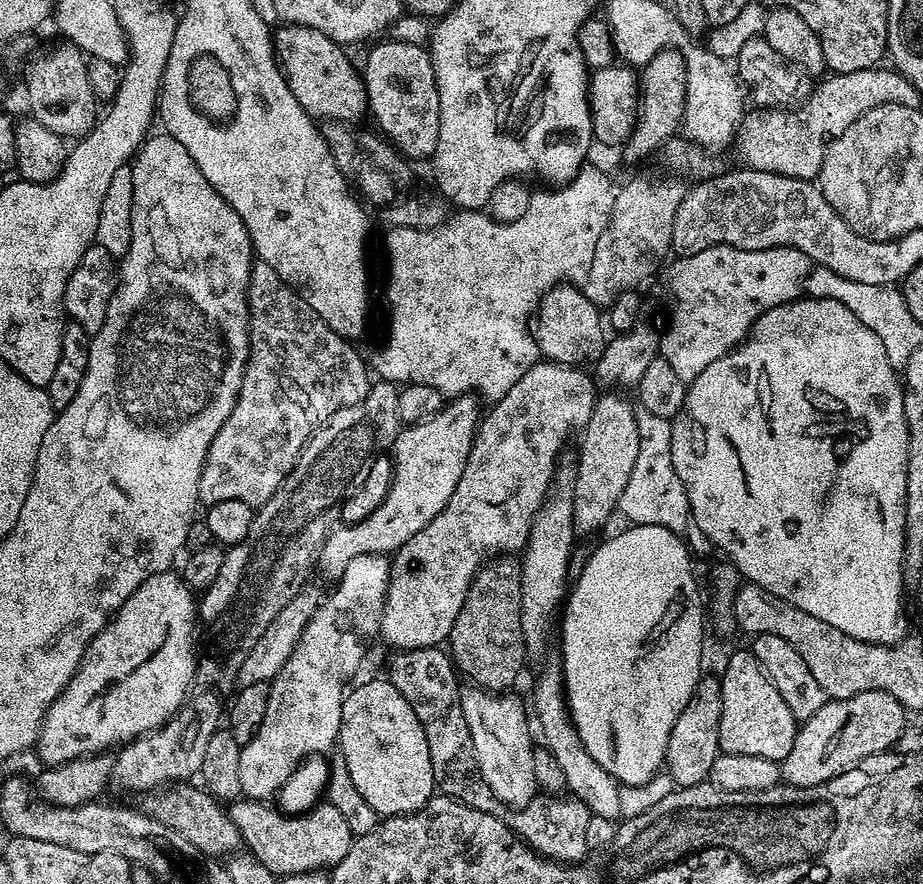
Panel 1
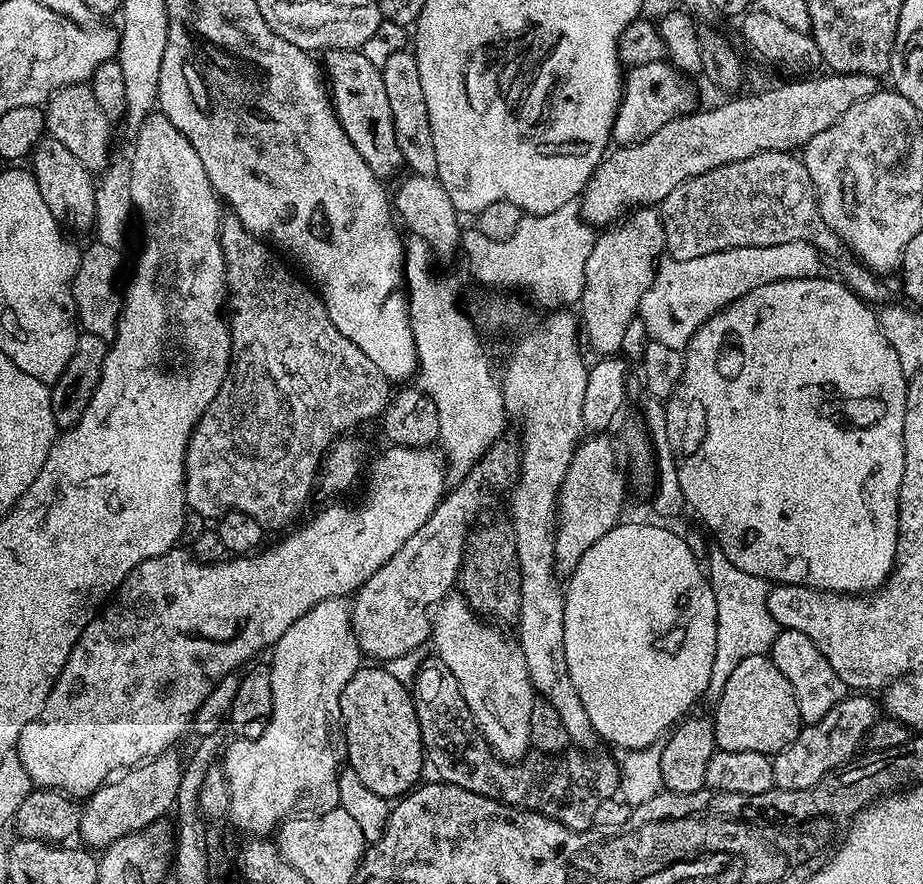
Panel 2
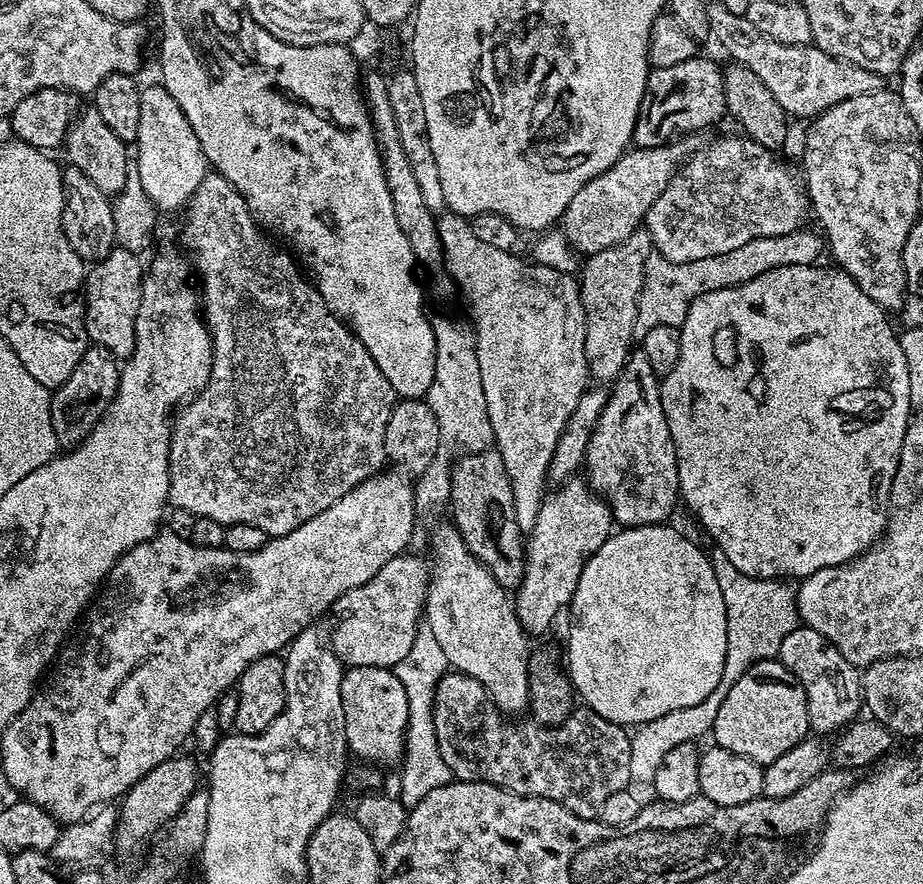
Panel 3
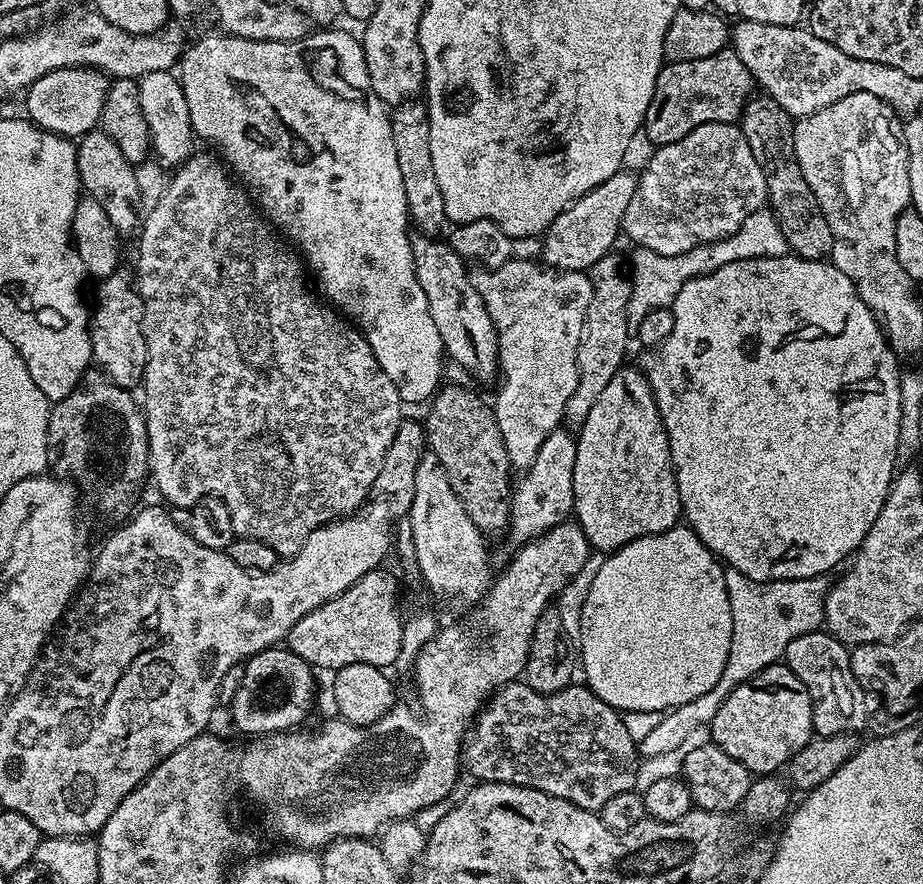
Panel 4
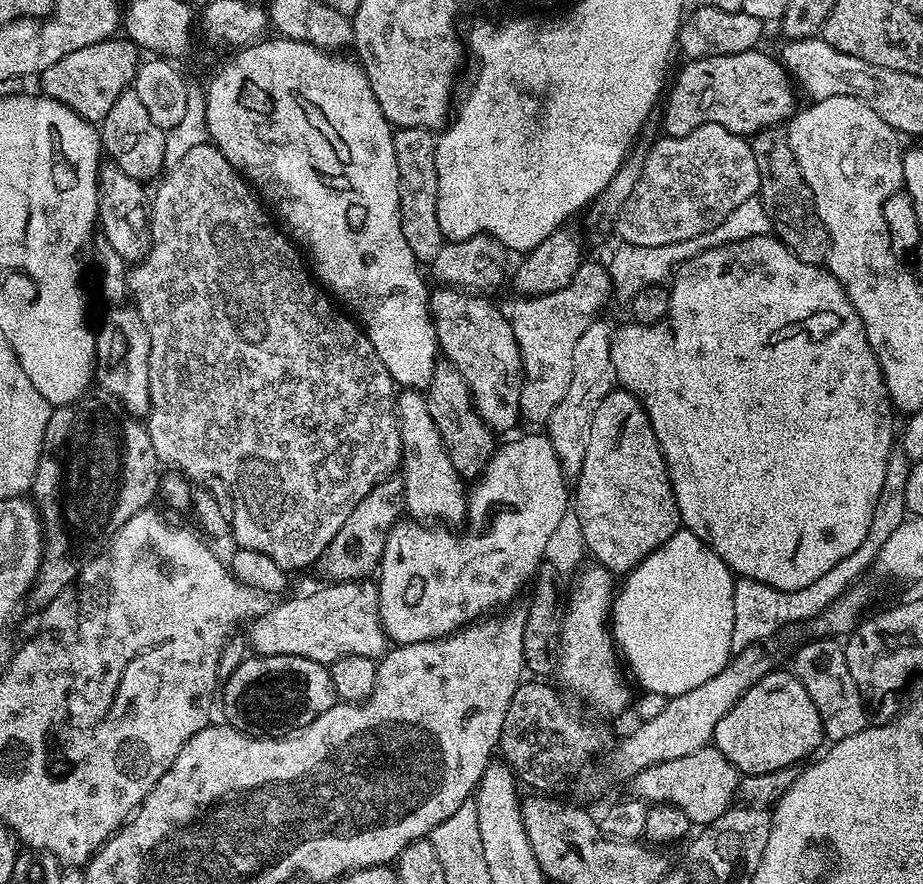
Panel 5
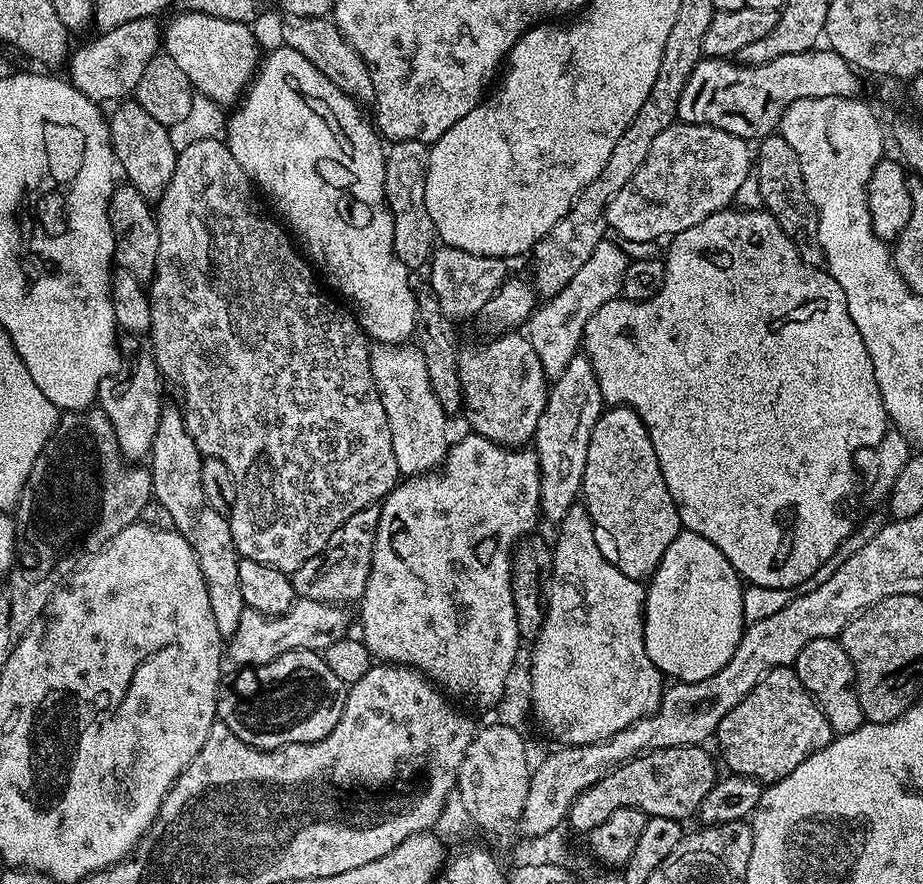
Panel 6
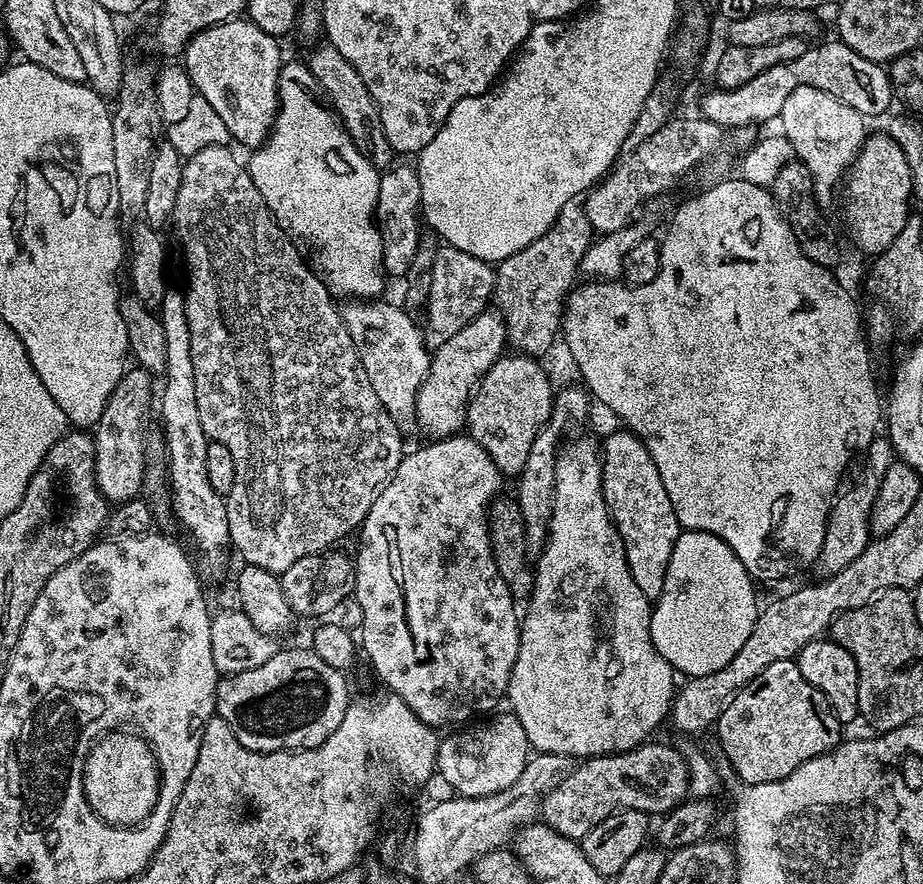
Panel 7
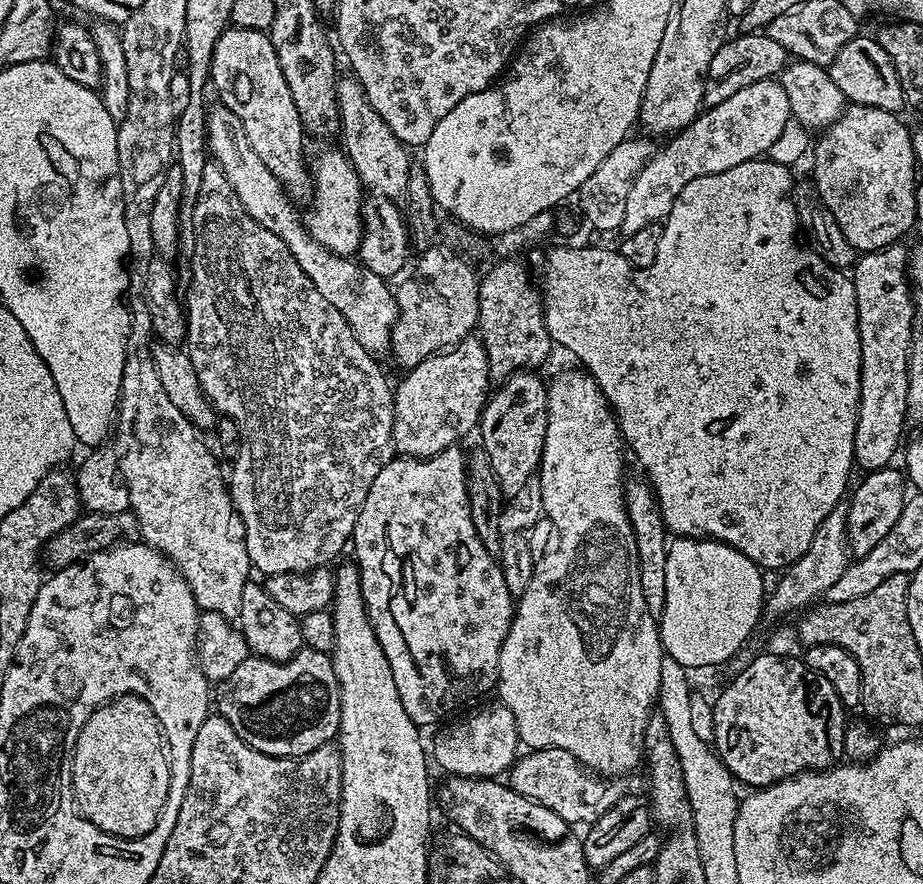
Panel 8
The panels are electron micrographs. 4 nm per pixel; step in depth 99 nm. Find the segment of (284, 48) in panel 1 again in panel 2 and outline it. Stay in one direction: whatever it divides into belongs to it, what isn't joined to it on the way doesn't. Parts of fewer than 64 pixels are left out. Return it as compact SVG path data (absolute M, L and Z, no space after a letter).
M329 48L323 53L322 72L326 77L332 109L336 111L342 130L346 130L346 138L354 142L354 150L362 154L376 176L399 177L400 168L403 169L405 163L394 134L394 113L386 95L386 82L382 82L381 65L377 61L375 64L366 53L355 48Z

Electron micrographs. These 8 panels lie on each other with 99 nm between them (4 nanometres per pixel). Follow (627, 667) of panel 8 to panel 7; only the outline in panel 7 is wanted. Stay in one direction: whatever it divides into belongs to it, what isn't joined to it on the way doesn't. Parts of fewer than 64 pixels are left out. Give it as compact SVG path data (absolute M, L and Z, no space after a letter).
M580 436L577 440L569 439L567 443L561 447L560 456L556 459L556 489L554 490L554 510L552 511L552 520L548 524L548 538L547 541L539 553L538 559L535 561L534 571L536 574L536 581L532 587L532 597L526 602L526 608L528 613L523 613L522 623L520 626L520 645L518 646L518 658L514 662L514 670L510 674L510 682L508 683L508 691L506 693L507 703L512 703L511 711L519 718L522 722L522 730L526 730L526 738L528 739L529 745L537 753L540 754L573 754L577 752L577 757L580 758L591 758L593 756L603 756L605 754L611 754L614 752L628 752L631 748L637 748L639 744L645 743L649 739L648 736L660 723L667 721L670 716L672 708L672 701L674 699L674 691L677 689L678 683L676 684L674 677L674 669L670 666L670 662L666 662L666 658L662 658L662 654L658 652L656 647L652 644L652 609L653 605L644 597L642 590L638 588L638 582L634 582L634 578L630 572L630 566L628 565L628 559L626 558L626 550L624 549L624 543L622 538L618 534L616 524L612 521L612 515L608 512L606 506L606 498L604 497L604 487L602 486L602 466L600 461L602 459L602 448L599 443L596 444L588 436Z

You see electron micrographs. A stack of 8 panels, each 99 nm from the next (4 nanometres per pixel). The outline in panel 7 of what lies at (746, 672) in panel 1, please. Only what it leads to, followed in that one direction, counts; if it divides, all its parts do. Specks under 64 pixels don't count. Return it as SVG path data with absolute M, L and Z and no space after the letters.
M791 659L770 662L766 670L762 670L746 687L741 688L732 697L730 706L726 706L726 710L722 710L717 718L714 733L729 766L741 776L741 781L744 784L761 784L778 782L794 774L802 762L810 762L810 758L818 758L835 748L842 740L840 728L842 722L828 704L828 699L802 676L795 659Z

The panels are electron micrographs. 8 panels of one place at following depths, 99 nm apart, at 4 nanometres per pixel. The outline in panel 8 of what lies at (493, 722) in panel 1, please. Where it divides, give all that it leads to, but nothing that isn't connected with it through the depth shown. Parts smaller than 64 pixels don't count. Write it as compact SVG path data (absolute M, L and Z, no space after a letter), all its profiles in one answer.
M218 104L215 107L207 113L207 151L226 174L243 209L260 226L266 226L270 234L278 234L278 238L286 242L286 250L294 254L294 262L302 266L306 278L314 282L318 294L322 294L322 298L326 298L326 302L330 302L330 306L334 306L334 310L338 310L338 314L346 318L350 330L354 330L354 338L362 342L364 349L373 354L387 353L392 346L392 328L398 315L393 289L388 289L389 281L374 274L374 270L355 259L335 256L333 252L321 247L308 232L302 216L296 213L296 208L292 205L295 203L284 185L278 182L278 178L274 178L274 174L270 174L270 170L266 170L262 158L251 150L238 116L224 105Z

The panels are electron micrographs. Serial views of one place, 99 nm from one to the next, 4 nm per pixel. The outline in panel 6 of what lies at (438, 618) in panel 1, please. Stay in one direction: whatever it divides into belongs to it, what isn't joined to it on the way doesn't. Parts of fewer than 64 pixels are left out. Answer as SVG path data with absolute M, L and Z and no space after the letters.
M297 599L285 616L267 616L253 608L245 608L238 621L238 630L226 644L226 656L236 666L265 664L287 652L304 648L307 652L323 653L334 642L345 639L348 632L348 616L339 604Z

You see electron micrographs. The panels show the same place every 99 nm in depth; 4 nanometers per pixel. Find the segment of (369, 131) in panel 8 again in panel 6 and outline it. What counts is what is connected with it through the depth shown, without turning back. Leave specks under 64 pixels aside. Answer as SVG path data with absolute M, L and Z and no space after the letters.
M288 16L285 21L280 28L280 36L284 39L281 41L287 47L298 50L298 54L302 54L302 58L306 58L306 62L314 62L314 66L318 66L318 70L322 70L322 74L326 74L326 78L330 78L330 82L334 82L334 86L338 86L338 90L351 96L357 104L375 105L376 95L374 94L374 82L370 78L370 70L366 66L366 62L362 62L362 58L356 53L354 46L350 46L350 42L346 42L346 38L338 30L335 19Z

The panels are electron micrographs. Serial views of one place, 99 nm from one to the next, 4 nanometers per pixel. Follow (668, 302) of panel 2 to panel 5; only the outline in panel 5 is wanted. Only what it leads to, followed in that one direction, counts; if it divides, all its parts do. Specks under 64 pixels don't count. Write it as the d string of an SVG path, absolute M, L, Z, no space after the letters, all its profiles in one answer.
M759 195L746 198L735 210L730 210L726 218L718 226L714 226L706 234L690 238L686 242L670 242L666 246L634 246L633 244L617 243L612 252L612 261L607 261L608 273L612 275L612 287L615 299L630 302L640 290L655 284L664 286L676 274L676 269L690 258L702 254L707 248L717 248L723 244L733 244L746 238L766 236L772 232L772 223L766 214L764 204Z

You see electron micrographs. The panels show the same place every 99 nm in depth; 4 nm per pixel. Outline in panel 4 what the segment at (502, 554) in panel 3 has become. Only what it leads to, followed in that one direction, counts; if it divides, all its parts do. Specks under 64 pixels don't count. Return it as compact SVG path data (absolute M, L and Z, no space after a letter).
M445 383L427 405L428 420L423 421L426 444L442 470L446 470L454 494L458 494L462 506L466 506L466 514L470 514L470 522L485 534L500 532L503 528L505 531L512 515L514 469L489 401L487 404L478 393L462 385Z

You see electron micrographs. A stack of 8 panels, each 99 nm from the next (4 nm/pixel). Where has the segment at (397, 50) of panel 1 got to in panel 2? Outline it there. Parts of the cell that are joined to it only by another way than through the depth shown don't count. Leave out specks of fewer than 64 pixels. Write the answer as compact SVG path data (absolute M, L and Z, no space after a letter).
M411 51L390 53L382 60L380 73L382 82L386 82L386 95L394 113L394 134L405 165L417 176L435 176L438 157L434 154L434 134L430 134L430 114L426 110L426 94L422 94L422 77L418 74L415 55Z

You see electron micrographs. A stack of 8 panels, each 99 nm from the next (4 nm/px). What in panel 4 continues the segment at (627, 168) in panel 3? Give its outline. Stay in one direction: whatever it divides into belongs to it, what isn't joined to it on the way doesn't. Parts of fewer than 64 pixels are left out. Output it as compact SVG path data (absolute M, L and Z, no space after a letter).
M628 170L615 172L606 182L594 186L582 198L578 198L549 226L542 237L544 243L543 263L561 272L588 272L600 259L609 255L616 244L616 235L621 235L624 227L626 206L634 198L637 177Z

